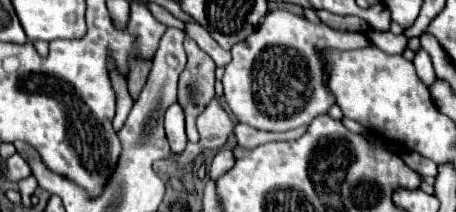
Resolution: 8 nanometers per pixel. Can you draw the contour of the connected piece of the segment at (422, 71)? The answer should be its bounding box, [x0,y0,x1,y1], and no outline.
[413,49,435,85]

